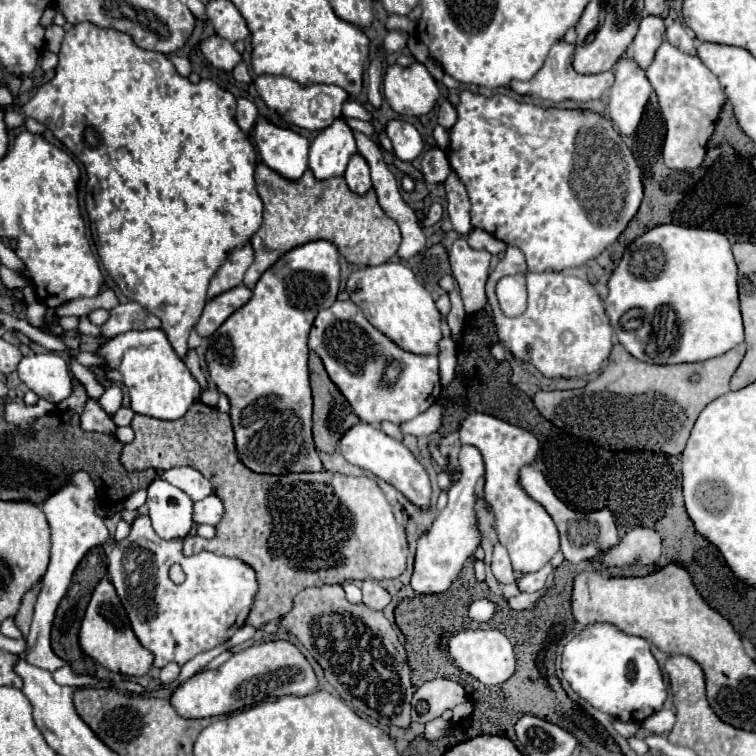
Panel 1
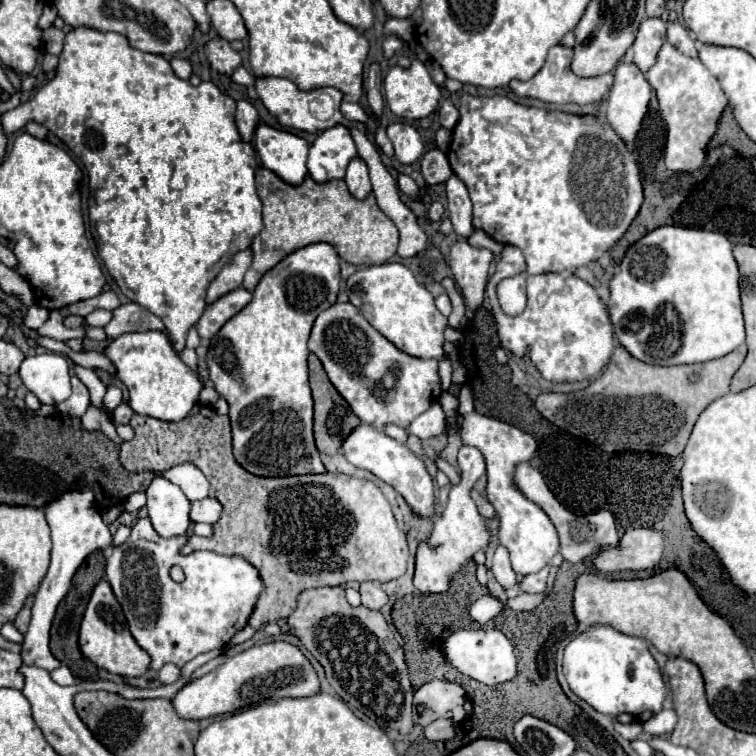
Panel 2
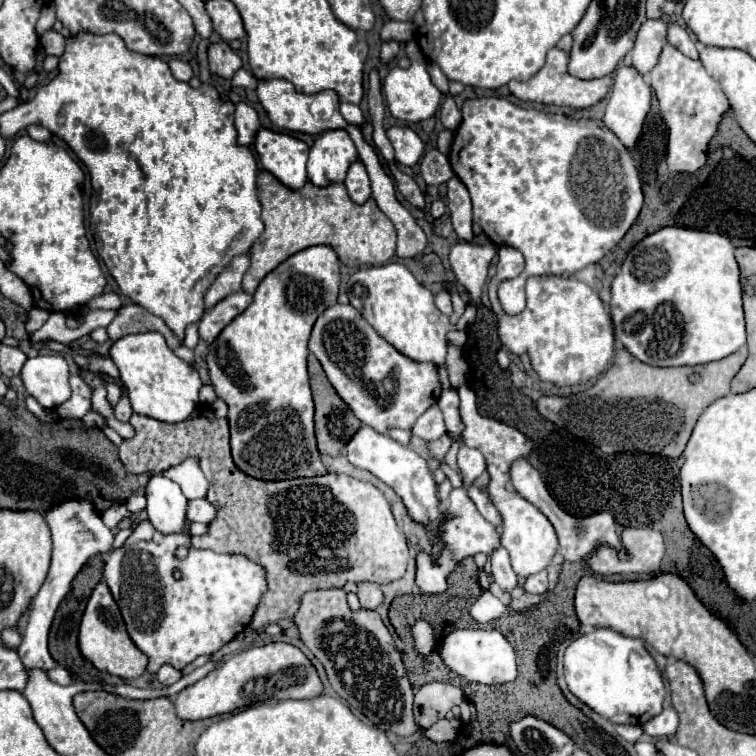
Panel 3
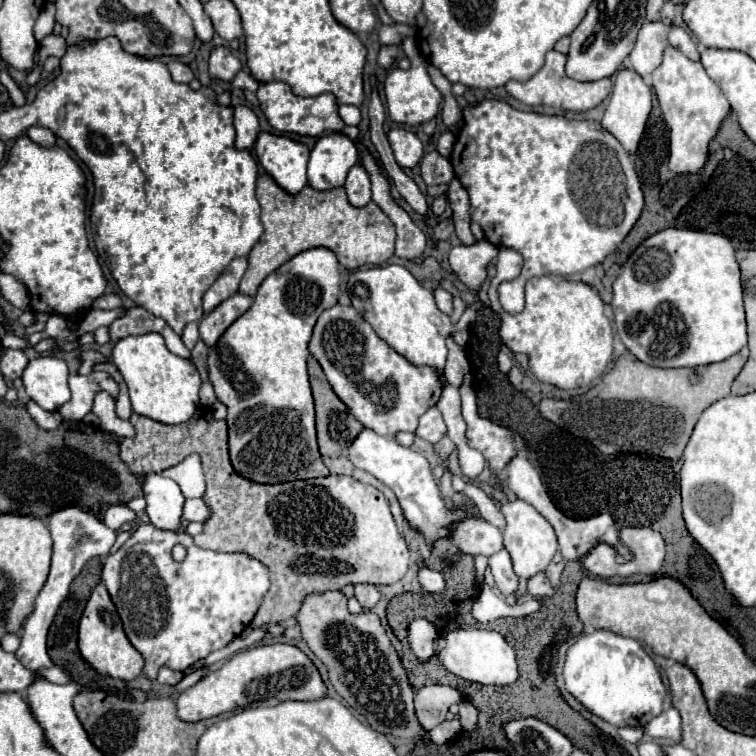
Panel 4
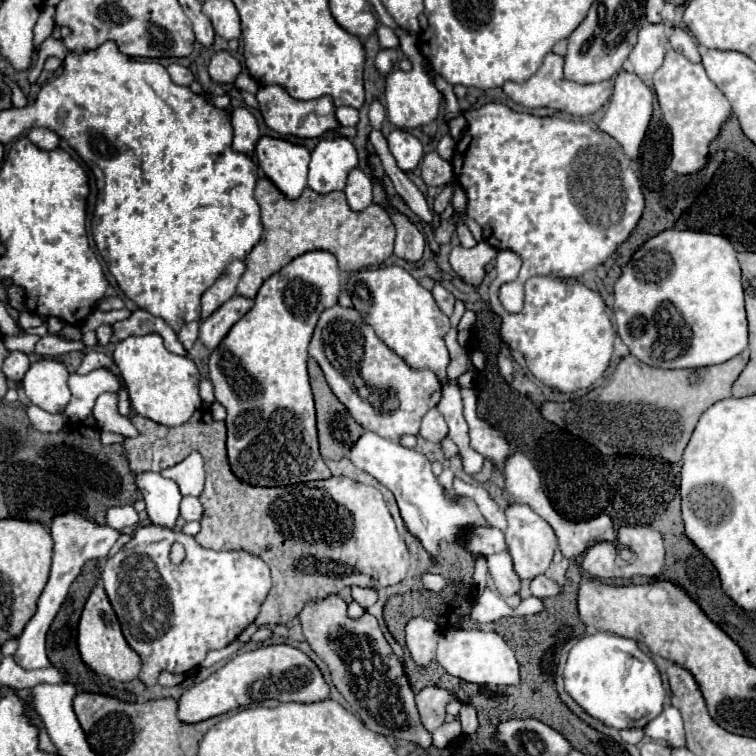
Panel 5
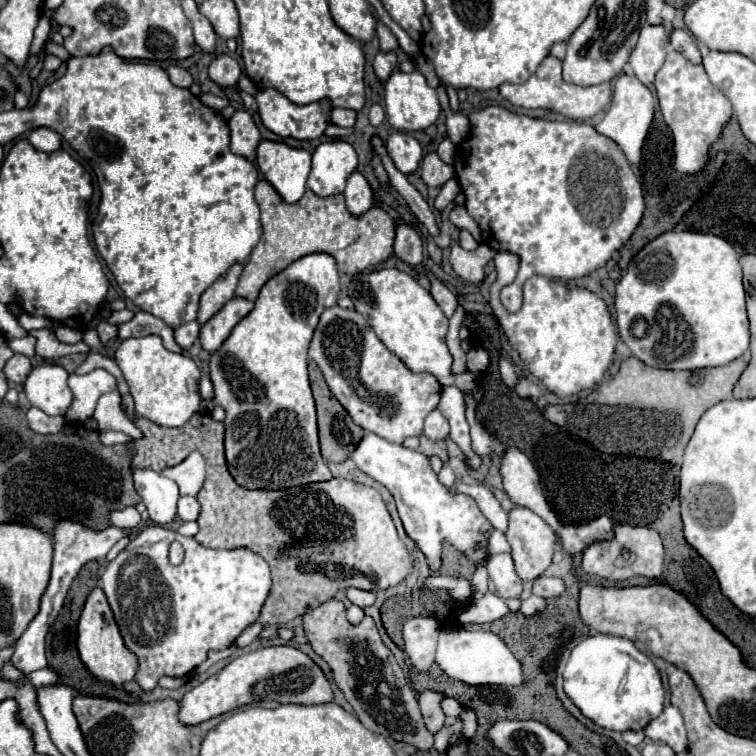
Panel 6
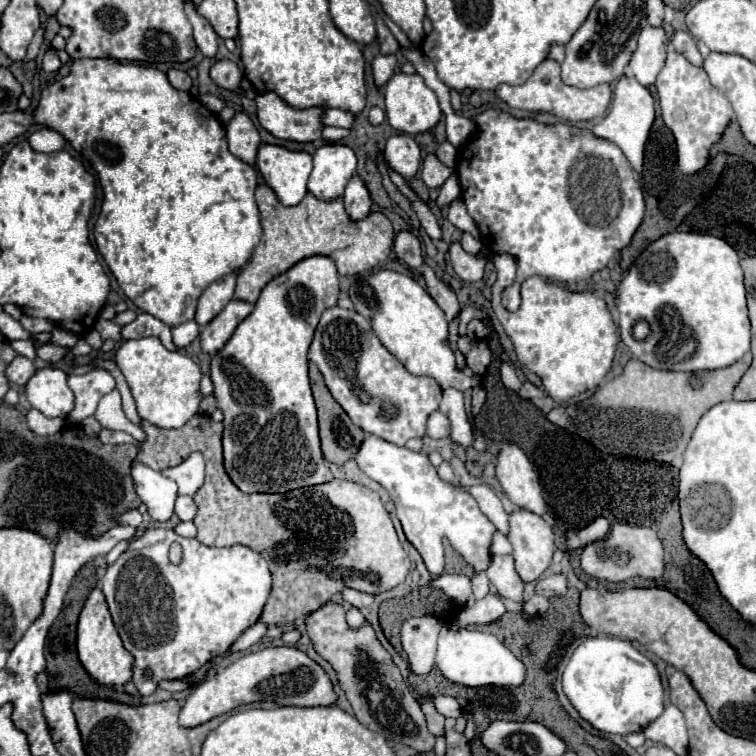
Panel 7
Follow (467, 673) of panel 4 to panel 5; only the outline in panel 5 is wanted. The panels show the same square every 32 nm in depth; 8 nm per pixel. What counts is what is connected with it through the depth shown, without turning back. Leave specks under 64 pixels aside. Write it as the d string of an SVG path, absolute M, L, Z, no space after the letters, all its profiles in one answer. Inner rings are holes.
M448 630L438 640L436 662L450 674L470 684L520 684L520 666L516 662L514 652L496 632L480 632L480 630Z

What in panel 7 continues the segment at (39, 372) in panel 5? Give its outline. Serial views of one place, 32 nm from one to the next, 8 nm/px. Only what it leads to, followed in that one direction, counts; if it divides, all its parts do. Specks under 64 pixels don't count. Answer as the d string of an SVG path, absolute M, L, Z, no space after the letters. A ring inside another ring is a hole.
M52 366L38 370L30 378L26 398L32 408L48 418L66 418L74 408L74 392L66 384L66 372Z

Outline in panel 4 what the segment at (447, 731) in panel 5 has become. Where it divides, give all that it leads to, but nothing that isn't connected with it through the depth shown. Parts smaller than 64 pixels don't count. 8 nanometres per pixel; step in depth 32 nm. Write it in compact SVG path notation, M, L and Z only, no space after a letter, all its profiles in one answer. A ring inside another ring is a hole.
M454 718L454 720L450 720L450 722L446 720L446 722L438 724L432 732L428 732L428 736L430 736L430 740L432 740L436 746L442 746L442 744L448 744L450 740L454 740L460 730L462 730L462 726L460 726L460 722Z

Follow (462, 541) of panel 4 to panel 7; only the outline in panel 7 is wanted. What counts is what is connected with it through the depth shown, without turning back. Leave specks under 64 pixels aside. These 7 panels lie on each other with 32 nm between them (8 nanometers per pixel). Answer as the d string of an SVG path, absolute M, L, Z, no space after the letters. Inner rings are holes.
M496 532L494 534L492 554L512 554L512 544L508 542L508 538L502 532Z

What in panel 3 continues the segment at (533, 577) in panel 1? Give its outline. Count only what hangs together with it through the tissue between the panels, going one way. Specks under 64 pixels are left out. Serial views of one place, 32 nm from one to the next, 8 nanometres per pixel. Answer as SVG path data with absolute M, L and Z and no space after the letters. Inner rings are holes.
M546 570L526 578L526 584L524 584L524 590L528 594L544 594L548 592L548 580L546 580Z

